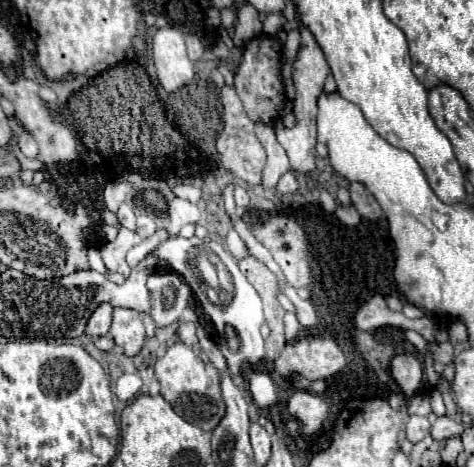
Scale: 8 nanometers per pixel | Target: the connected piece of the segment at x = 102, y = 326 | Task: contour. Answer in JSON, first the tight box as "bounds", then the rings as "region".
{"bounds":[85,304,113,338],"region":[[[99,304],[97,310],[91,314],[91,318],[87,320],[85,332],[93,338],[105,336],[109,332],[109,326],[111,326],[111,312],[113,312],[111,304]]]}

